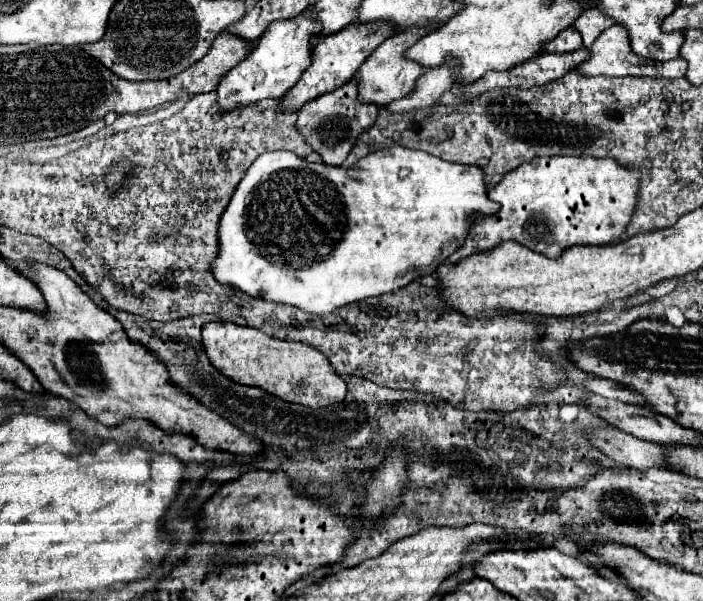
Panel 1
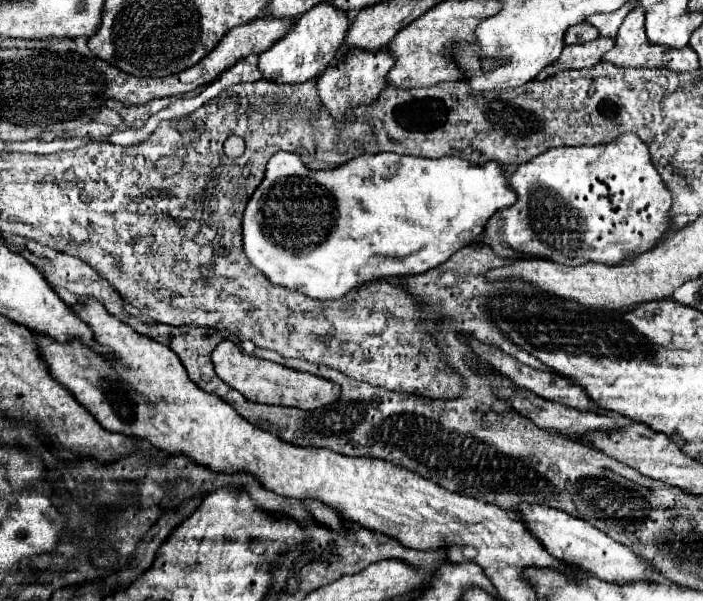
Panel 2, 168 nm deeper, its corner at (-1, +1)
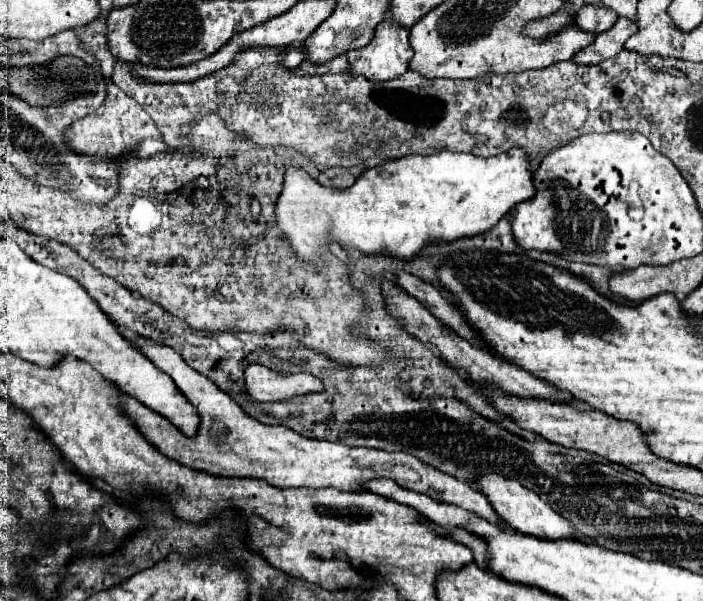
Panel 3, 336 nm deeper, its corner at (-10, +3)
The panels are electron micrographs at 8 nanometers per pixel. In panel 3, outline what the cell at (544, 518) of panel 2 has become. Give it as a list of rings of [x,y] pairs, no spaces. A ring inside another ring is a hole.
[[[484,473],[482,477],[478,477],[478,481],[474,481],[474,485],[476,485],[476,489],[482,489],[482,493],[486,493],[486,499],[490,501],[490,505],[494,505],[494,511],[508,527],[534,535],[534,537],[540,537],[540,539],[562,539],[562,537],[572,539],[574,537],[572,523],[562,519],[532,489],[522,487],[520,481],[512,481],[498,473]]]

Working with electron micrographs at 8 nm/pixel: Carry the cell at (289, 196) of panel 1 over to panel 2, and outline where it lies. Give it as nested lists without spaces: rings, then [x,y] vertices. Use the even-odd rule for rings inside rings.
[[[279,151],[275,153],[265,169],[265,177],[261,181],[261,185],[257,187],[257,191],[251,195],[249,203],[245,205],[245,215],[243,215],[243,247],[245,247],[245,255],[249,259],[249,263],[253,263],[253,267],[257,271],[261,271],[273,285],[279,287],[287,287],[291,291],[301,291],[303,295],[309,295],[311,299],[341,299],[345,297],[345,293],[369,283],[369,281],[379,281],[379,279],[389,279],[389,277],[409,277],[409,275],[419,275],[425,273],[441,263],[445,263],[453,253],[457,253],[461,247],[467,247],[469,243],[473,243],[475,239],[481,237],[485,223],[489,221],[489,217],[499,211],[505,209],[509,205],[515,203],[515,193],[509,189],[499,163],[489,161],[485,165],[473,165],[465,159],[459,157],[439,157],[439,159],[427,159],[427,157],[413,157],[413,155],[397,155],[397,153],[375,153],[375,155],[359,155],[349,163],[343,163],[335,169],[323,169],[323,171],[313,171],[309,169],[305,163],[301,163],[297,153],[285,153]],[[391,165],[399,165],[395,175],[389,175],[389,167]]]

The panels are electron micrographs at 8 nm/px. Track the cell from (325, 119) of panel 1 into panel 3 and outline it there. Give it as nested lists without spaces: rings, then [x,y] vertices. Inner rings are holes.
[[[382,21],[376,29],[370,45],[352,49],[346,53],[352,73],[364,75],[366,79],[380,83],[396,79],[408,71],[412,59],[412,47],[408,43],[408,29],[394,25],[394,21]]]

